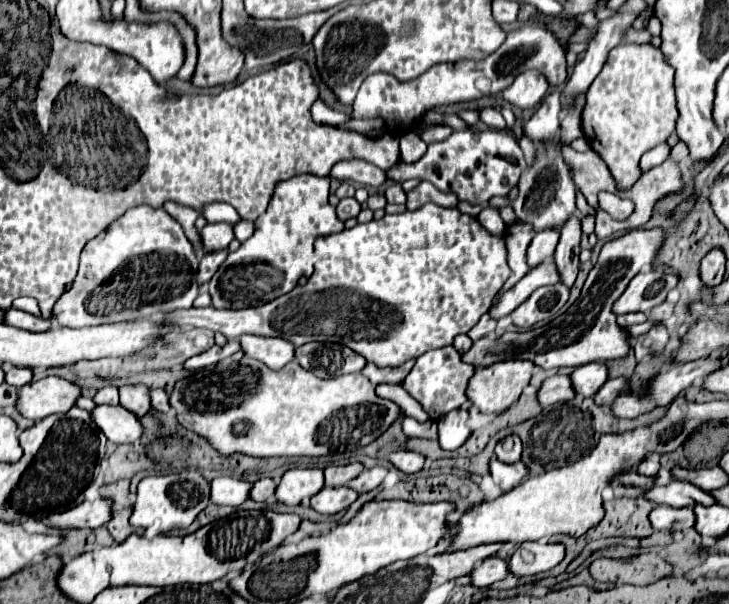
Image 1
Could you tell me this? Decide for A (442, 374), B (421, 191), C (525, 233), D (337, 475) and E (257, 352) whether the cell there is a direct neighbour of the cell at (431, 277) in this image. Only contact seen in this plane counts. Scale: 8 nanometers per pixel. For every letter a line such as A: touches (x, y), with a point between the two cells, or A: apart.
A: touches (433, 349)
B: touches (435, 204)
C: touches (509, 268)
D: apart
E: touches (269, 336)

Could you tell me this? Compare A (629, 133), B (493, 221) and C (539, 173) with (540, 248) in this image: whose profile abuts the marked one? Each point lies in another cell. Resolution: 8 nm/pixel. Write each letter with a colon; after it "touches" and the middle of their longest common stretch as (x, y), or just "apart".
A: apart
B: apart
C: touches (546, 229)

